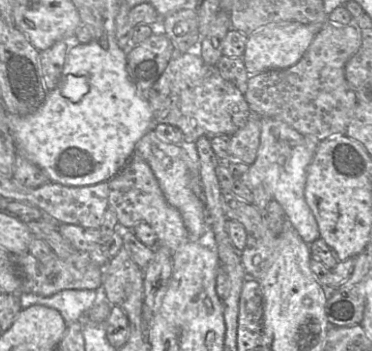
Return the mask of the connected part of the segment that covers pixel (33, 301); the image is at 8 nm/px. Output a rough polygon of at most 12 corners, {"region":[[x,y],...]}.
{"region":[[65,289],[50,296],[20,292],[22,309],[57,309],[67,324],[82,321],[100,290]]}

